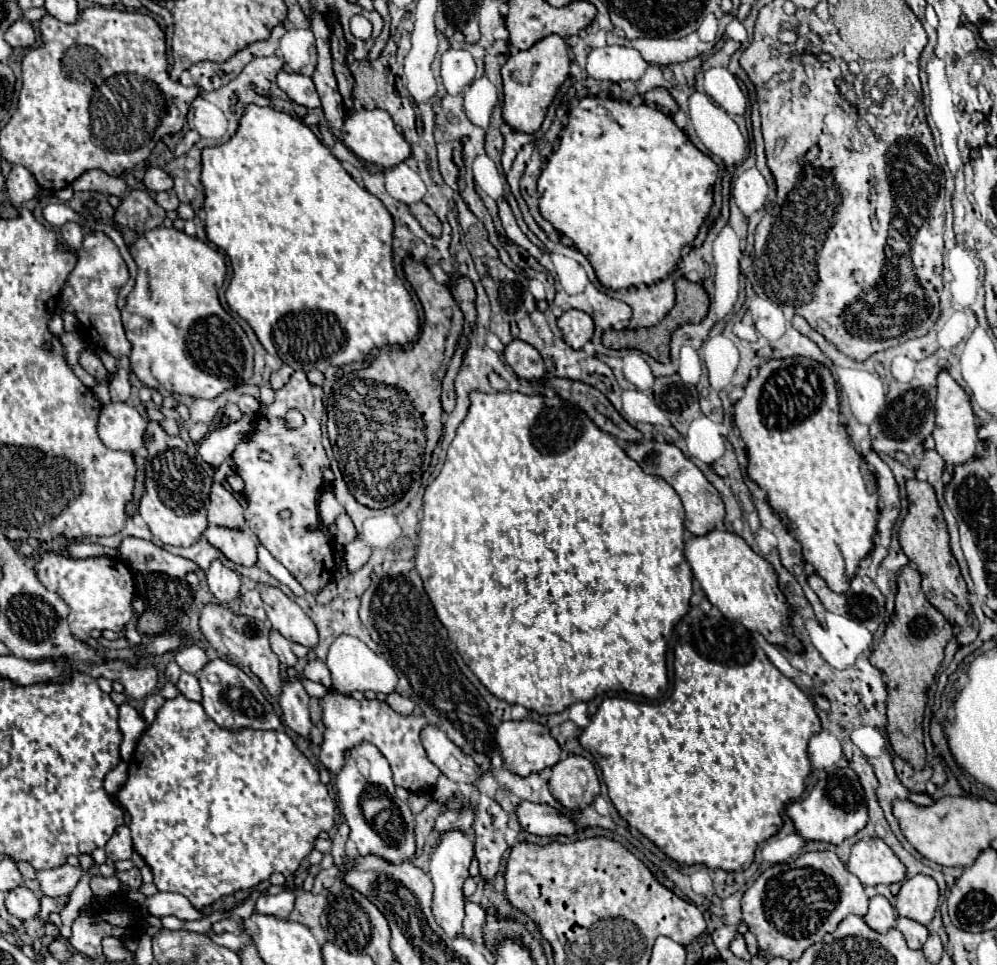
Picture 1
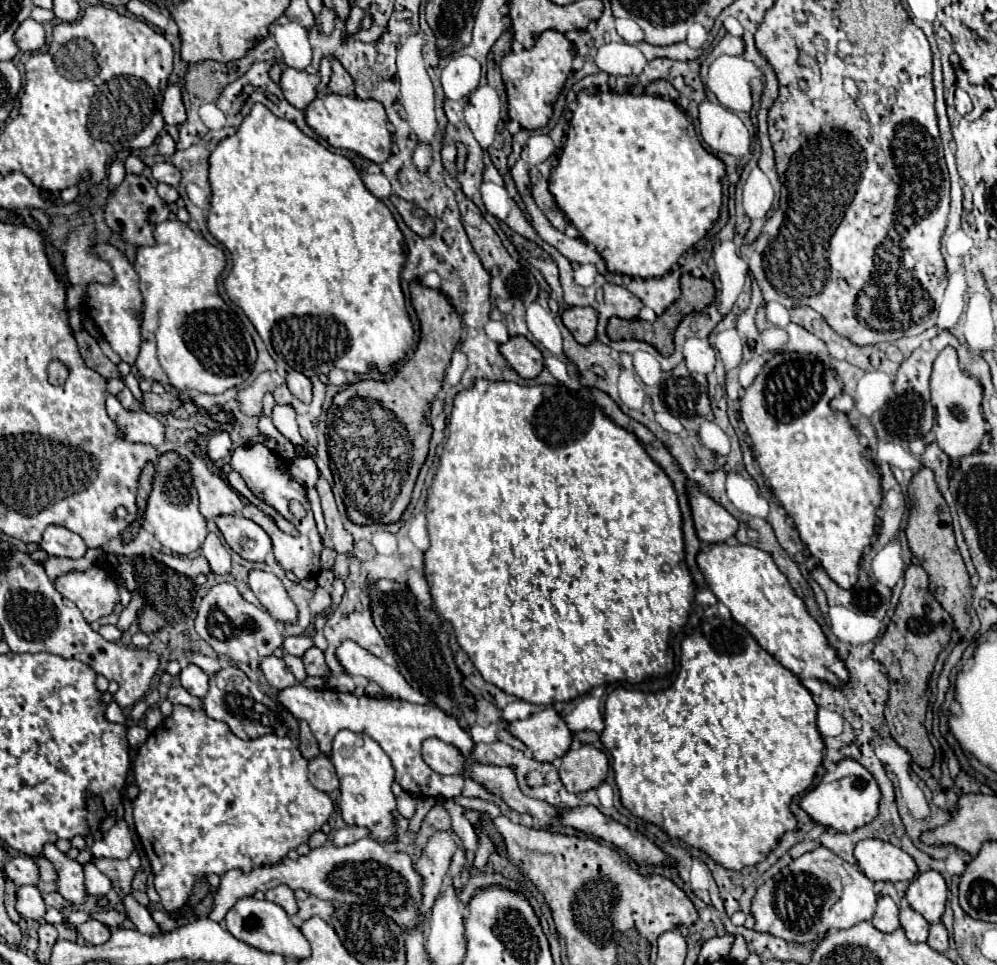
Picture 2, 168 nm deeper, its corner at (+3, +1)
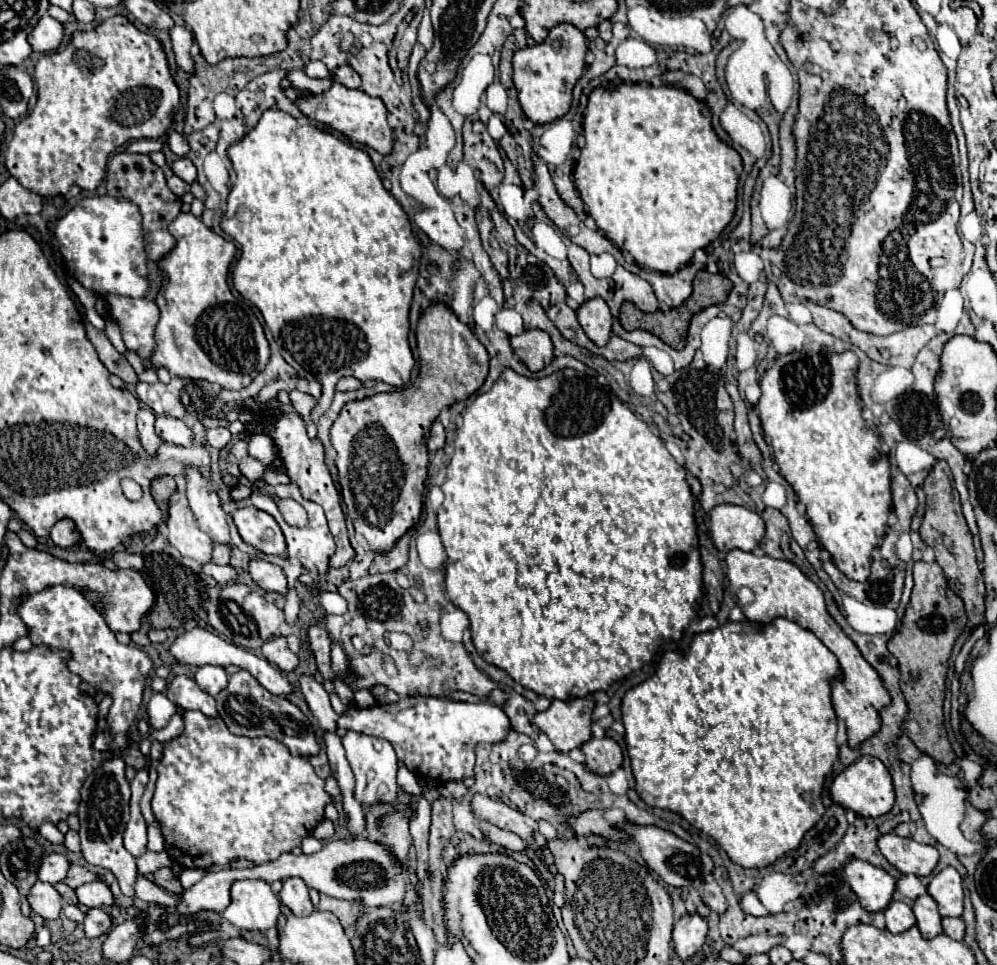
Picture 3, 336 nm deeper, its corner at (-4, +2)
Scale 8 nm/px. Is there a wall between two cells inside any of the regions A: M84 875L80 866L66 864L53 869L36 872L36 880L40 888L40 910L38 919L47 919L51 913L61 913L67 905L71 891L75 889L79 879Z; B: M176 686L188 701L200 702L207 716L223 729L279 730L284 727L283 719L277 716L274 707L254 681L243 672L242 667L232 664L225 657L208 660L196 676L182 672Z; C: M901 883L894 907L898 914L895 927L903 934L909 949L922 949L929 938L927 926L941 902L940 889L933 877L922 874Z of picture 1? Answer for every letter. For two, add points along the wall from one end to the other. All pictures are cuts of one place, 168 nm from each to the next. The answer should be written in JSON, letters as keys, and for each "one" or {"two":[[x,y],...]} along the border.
{"A":{"two":[[67,895],[53,897],[39,896]]},"B":{"two":[[196,675],[201,689],[200,702]]},"C":{"two":[[898,916],[912,918],[926,926]]}}

